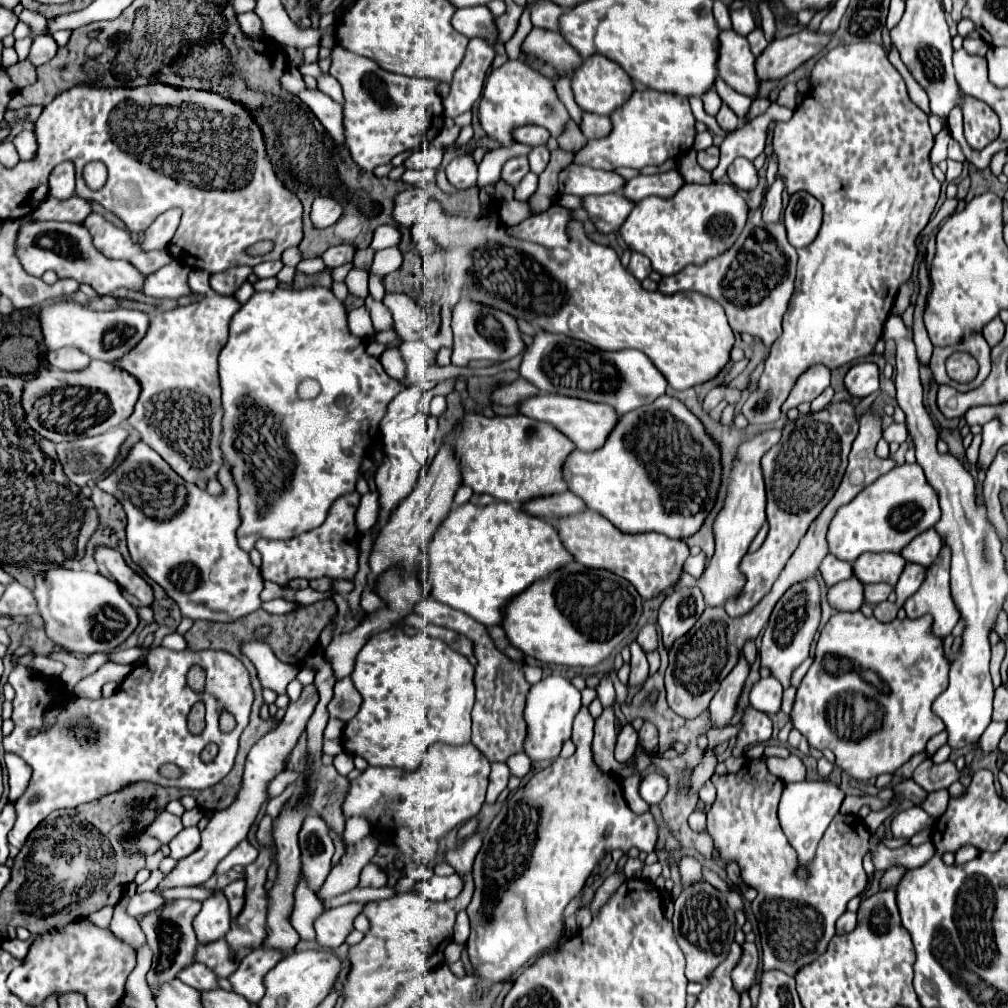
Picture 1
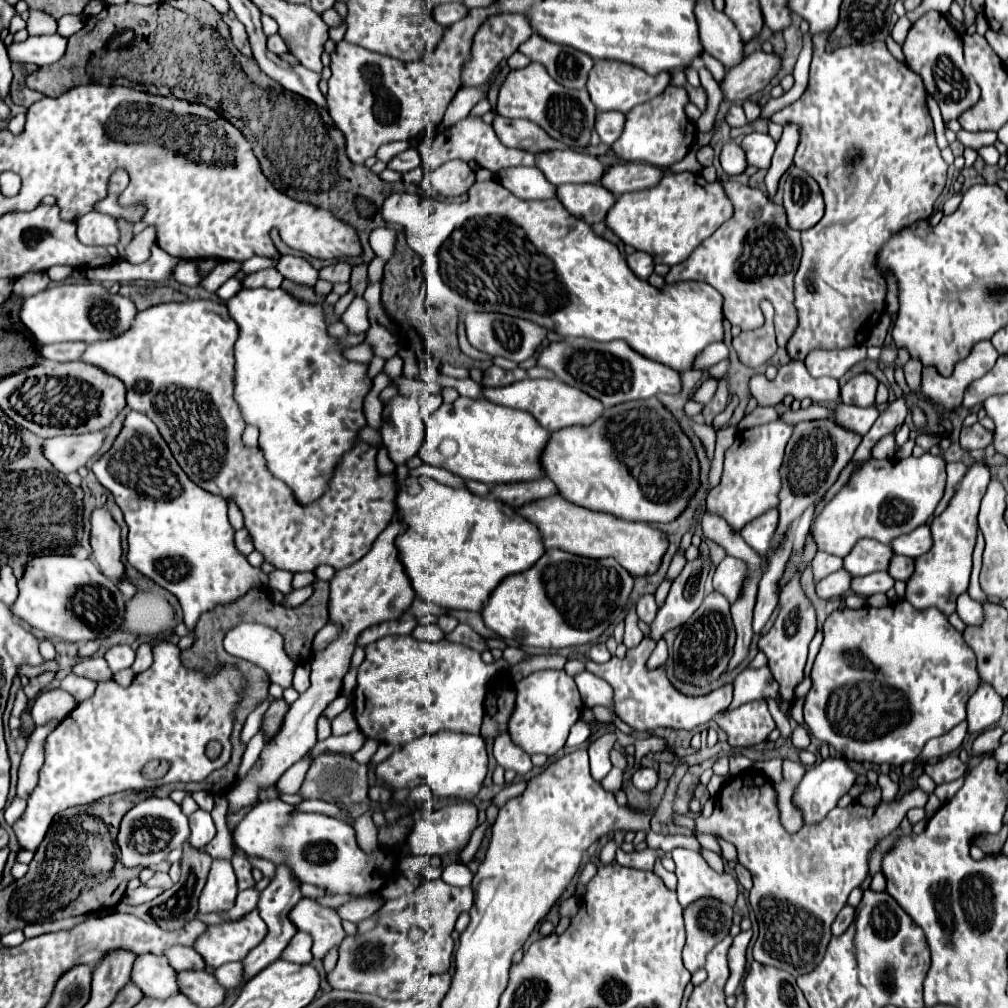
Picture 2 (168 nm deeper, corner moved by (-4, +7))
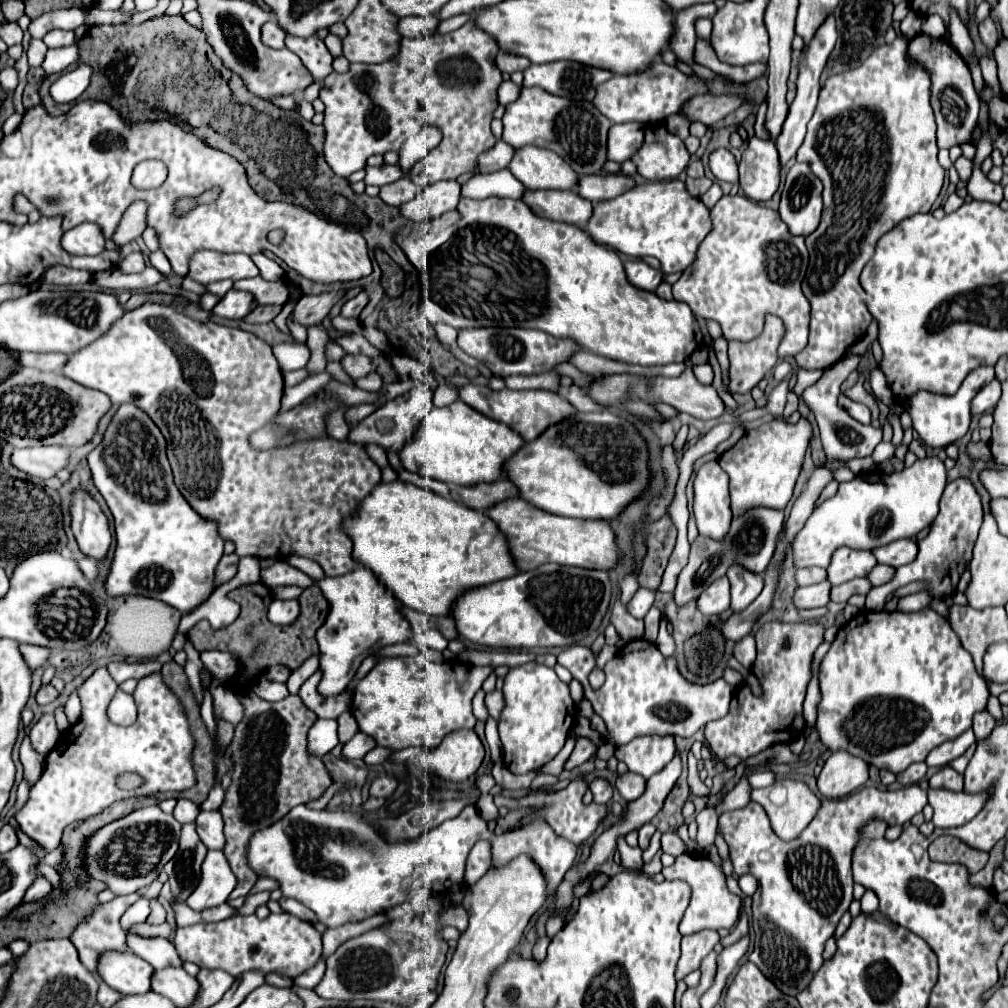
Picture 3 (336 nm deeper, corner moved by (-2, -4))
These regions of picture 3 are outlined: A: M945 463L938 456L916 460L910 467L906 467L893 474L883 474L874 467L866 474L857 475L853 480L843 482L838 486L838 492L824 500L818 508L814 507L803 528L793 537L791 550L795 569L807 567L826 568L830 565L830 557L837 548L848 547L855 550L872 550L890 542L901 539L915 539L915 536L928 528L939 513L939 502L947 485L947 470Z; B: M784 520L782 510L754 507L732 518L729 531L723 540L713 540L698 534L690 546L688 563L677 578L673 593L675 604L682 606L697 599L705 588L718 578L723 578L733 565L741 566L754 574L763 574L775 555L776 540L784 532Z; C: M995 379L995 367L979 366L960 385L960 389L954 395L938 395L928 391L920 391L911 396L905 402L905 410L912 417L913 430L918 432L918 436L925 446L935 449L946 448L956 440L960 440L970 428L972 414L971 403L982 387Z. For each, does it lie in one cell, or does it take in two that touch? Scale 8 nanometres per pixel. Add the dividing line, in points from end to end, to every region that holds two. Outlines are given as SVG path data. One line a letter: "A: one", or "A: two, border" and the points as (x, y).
A: one
B: one
C: one

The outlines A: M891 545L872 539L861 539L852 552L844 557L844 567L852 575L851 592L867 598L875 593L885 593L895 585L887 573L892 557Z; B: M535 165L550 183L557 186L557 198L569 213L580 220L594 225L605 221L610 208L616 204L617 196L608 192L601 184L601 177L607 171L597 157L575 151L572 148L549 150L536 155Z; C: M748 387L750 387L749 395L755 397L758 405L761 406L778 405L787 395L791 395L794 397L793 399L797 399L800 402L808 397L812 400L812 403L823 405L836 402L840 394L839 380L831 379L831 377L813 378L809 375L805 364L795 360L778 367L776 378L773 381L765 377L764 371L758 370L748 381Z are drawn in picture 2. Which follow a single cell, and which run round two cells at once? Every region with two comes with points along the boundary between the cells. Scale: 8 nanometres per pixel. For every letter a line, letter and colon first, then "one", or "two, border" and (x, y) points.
A: two, border (886, 572), (884, 570), (876, 570), (862, 576), (852, 577)
B: two, border (600, 183), (566, 183), (557, 186)
C: one

